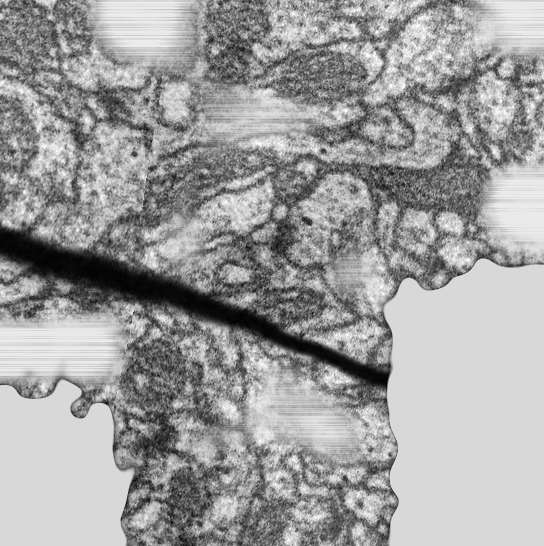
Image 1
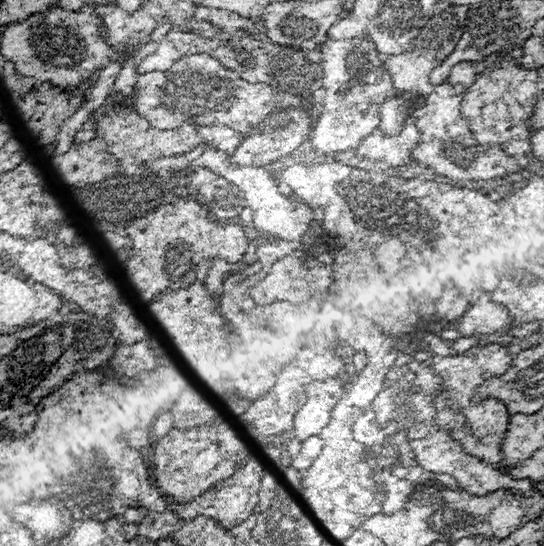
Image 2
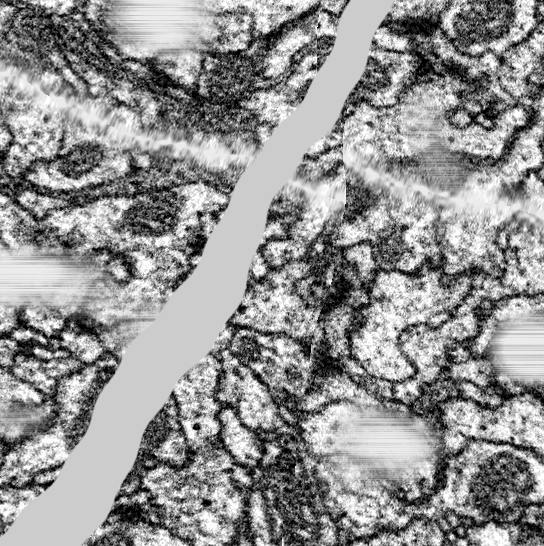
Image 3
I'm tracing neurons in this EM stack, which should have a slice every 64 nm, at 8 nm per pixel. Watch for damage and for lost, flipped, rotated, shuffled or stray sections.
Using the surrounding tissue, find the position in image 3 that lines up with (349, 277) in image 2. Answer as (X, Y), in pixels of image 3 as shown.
(176, 277)

